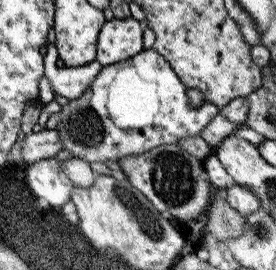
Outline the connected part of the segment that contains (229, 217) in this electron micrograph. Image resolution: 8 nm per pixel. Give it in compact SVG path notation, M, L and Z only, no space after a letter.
M213 187L206 211L206 224L213 238L226 240L243 233L244 217L227 201L225 189Z

